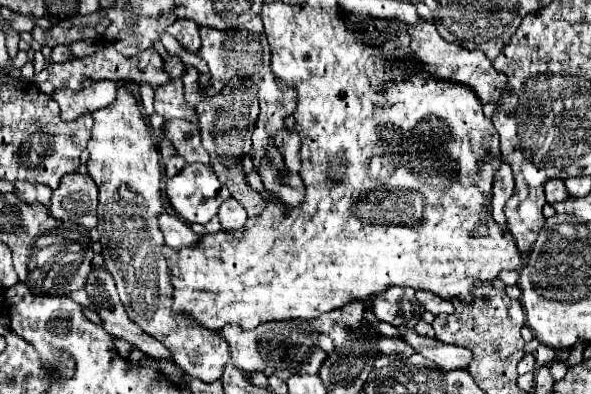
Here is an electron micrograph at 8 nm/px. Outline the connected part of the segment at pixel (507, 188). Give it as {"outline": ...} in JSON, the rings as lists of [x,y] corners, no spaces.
{"outline":[[[507,163],[501,165],[501,171],[497,171],[493,181],[493,217],[497,223],[507,223],[503,215],[503,205],[513,193],[513,177]]]}

